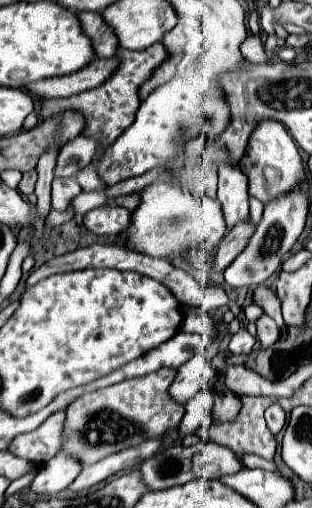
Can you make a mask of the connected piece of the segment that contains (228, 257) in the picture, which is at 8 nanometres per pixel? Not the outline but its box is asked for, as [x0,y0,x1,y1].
[213,221,255,271]

